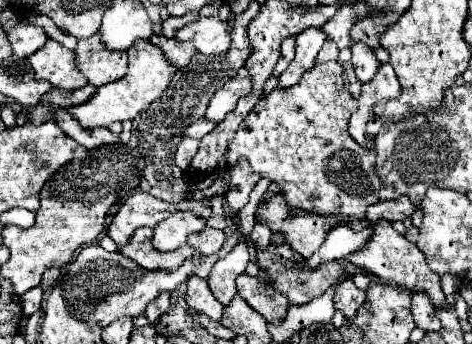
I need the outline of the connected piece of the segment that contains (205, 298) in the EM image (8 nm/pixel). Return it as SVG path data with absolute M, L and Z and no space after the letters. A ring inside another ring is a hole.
M192 276L192 278L188 280L186 300L188 300L188 306L190 306L194 312L206 314L206 316L212 318L212 320L222 320L224 306L214 298L214 294L210 292L206 280L202 280L202 278L198 278L198 276Z

